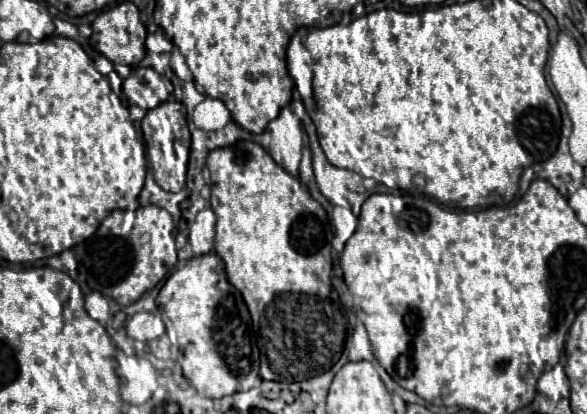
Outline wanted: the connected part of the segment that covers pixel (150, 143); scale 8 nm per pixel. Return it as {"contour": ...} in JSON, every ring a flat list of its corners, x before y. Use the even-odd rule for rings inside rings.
{"contour":[[170,99,161,103,154,110,148,110,146,116,142,118,146,155,154,180,162,190,174,193,185,186,190,153,191,135,181,107,180,102]]}

